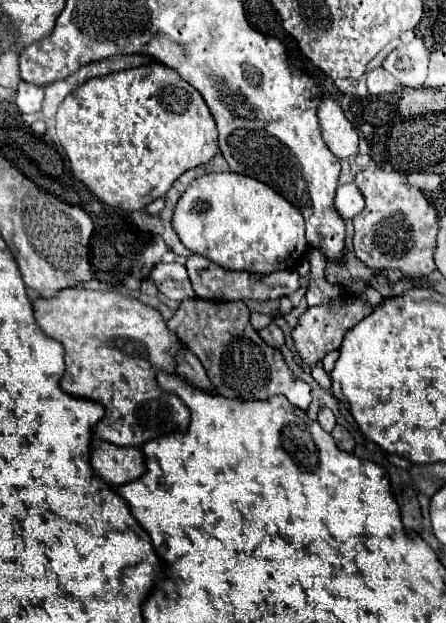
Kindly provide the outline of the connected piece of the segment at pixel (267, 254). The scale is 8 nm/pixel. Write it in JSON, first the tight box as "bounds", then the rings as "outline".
{"bounds":[171,173,305,275],"outline":[[[209,173],[191,181],[175,205],[171,225],[191,251],[227,269],[269,275],[305,259],[305,223],[301,213],[265,183],[239,173]]]}

